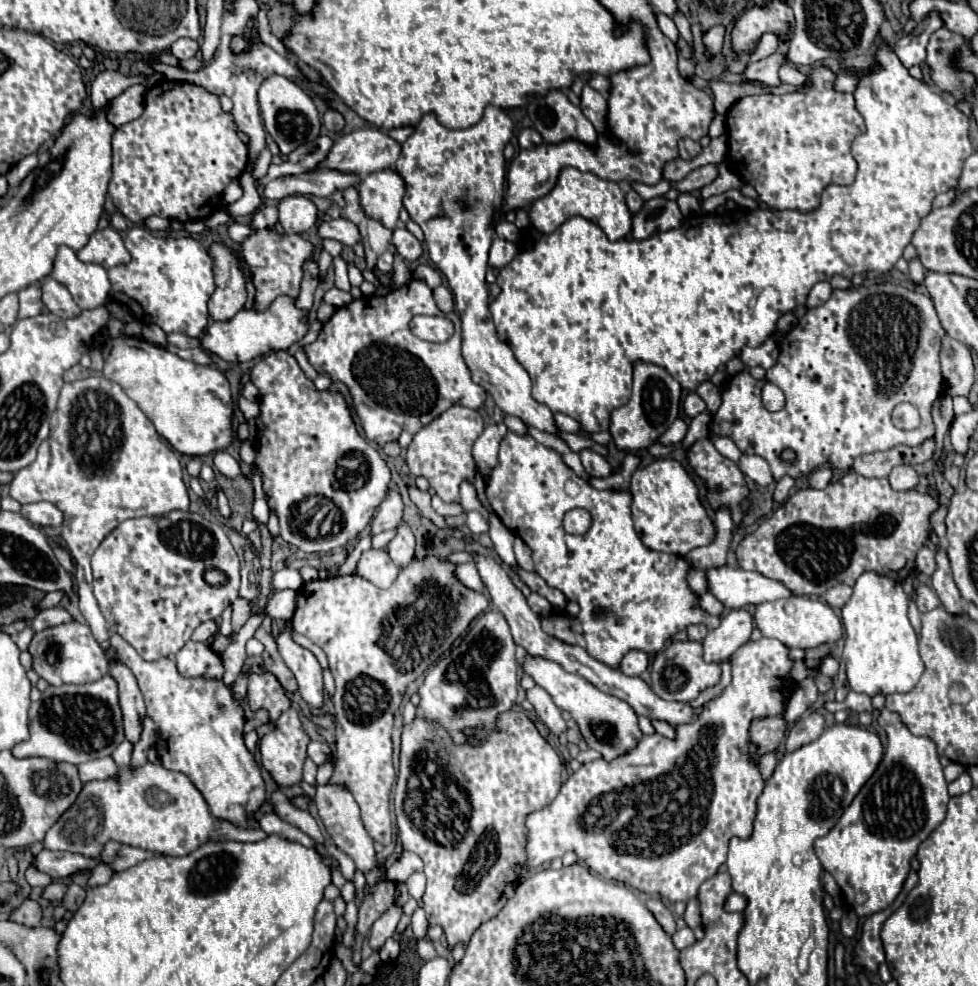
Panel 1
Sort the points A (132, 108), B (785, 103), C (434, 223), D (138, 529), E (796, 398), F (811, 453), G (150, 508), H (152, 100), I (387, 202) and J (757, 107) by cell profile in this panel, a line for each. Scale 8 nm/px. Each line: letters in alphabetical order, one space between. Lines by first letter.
A
B J
C
D
E F
G
H
I

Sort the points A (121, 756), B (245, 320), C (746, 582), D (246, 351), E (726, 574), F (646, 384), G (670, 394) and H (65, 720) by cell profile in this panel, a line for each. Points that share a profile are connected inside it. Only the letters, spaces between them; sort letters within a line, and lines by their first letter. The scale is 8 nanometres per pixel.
A
B D
C E
F G
H

